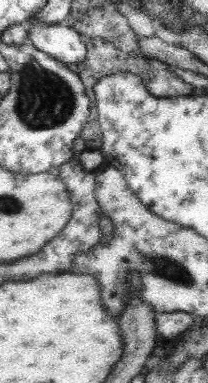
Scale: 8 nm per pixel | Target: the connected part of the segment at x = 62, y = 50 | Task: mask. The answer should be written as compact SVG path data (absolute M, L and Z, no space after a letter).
M36 17L28 22L28 41L40 52L48 53L64 64L77 65L86 60L88 47L77 29L68 28L66 24L45 25Z

